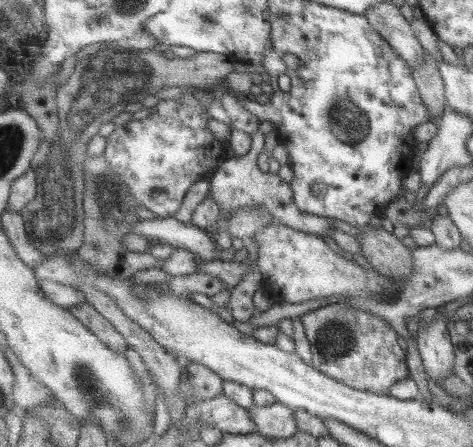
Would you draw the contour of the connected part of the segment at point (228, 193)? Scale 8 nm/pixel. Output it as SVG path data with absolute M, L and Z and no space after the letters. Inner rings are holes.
M256 131L250 135L250 139L250 148L245 155L236 158L228 157L221 163L219 171L216 171L212 176L211 190L215 201L219 203L220 207L225 211L229 211L229 209L236 210L239 207L263 209L265 213L271 213L274 223L283 223L283 225L287 225L291 229L321 237L323 235L329 236L329 228L337 229L331 219L299 211L295 202L293 202L289 184L279 179L279 176L269 172L263 173L257 168L257 155L264 147L264 136L260 131Z

